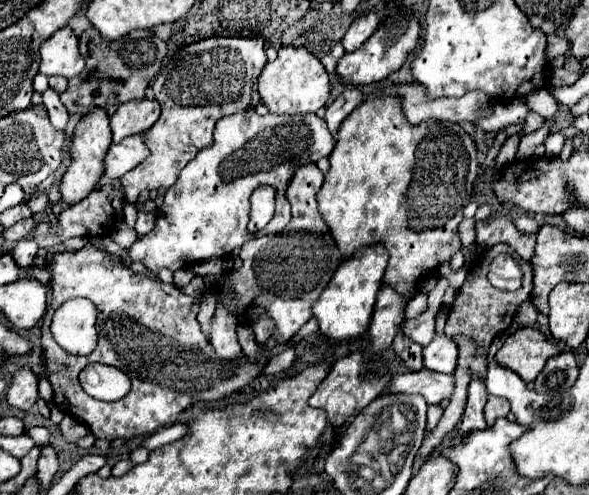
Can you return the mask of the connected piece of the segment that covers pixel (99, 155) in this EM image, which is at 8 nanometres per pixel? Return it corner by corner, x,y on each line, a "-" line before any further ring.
93,109
79,121
75,127
75,137
71,143
71,167
61,179
61,197
67,205
75,205
81,199
85,199
93,189
97,189
99,179
103,177
103,163
105,155
111,147
111,127
109,127
109,117
105,109

